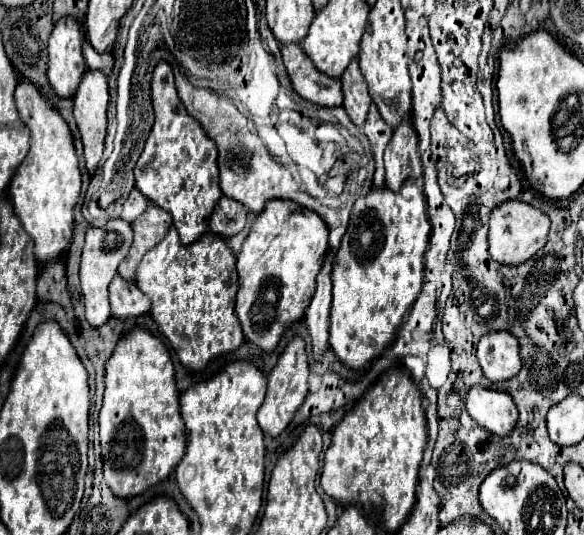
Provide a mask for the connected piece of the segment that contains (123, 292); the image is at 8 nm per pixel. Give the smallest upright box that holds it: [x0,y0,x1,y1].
[109,276,151,318]

